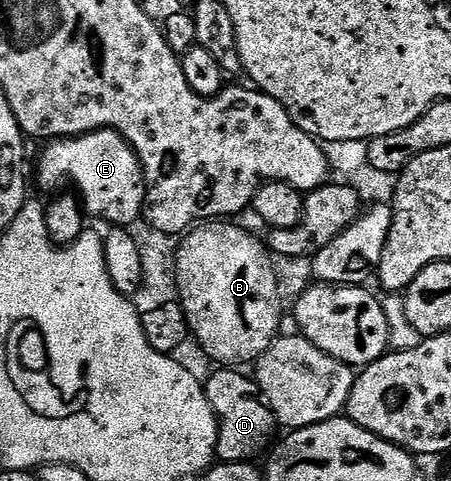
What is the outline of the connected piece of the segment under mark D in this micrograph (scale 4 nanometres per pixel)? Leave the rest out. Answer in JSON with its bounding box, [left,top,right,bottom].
[204,366,278,463]

